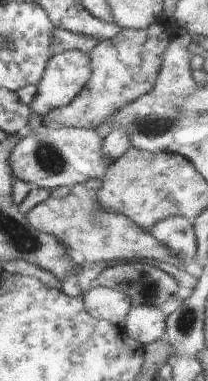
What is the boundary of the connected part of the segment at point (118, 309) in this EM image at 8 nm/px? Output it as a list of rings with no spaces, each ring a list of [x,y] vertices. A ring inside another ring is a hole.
[[[105,286],[85,291],[82,298],[88,314],[120,327],[123,327],[126,315],[132,306],[127,294]]]

